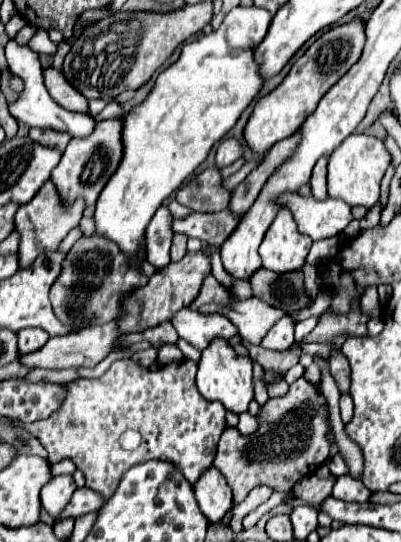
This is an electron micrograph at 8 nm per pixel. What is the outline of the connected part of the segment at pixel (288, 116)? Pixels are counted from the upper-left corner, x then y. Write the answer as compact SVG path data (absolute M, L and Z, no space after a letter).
M352 19L350 23L332 27L324 35L320 35L310 49L296 59L292 65L288 77L266 97L262 97L256 107L252 117L248 119L248 125L244 129L246 143L252 147L254 153L264 155L274 143L294 135L304 119L314 113L318 101L326 95L326 91L342 77L348 73L350 65L358 61L362 55L366 43L366 33L364 33L364 21L362 19Z

